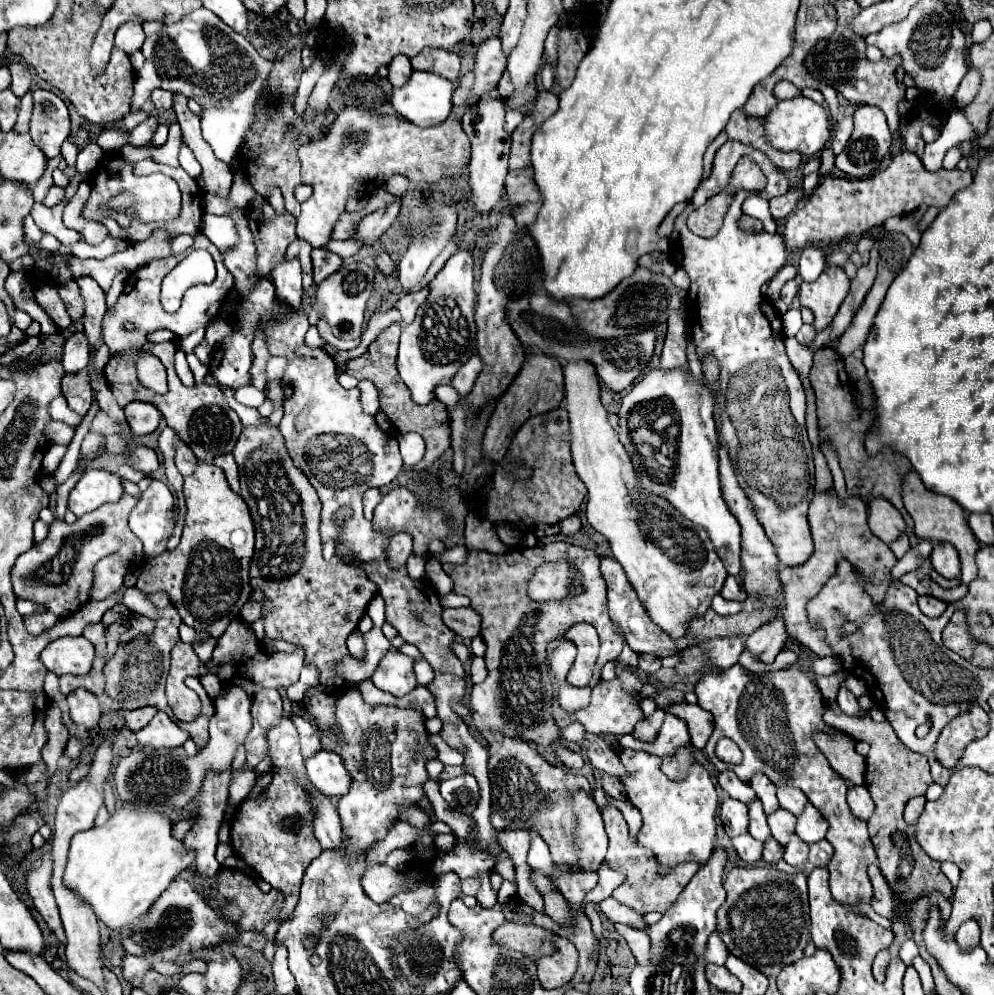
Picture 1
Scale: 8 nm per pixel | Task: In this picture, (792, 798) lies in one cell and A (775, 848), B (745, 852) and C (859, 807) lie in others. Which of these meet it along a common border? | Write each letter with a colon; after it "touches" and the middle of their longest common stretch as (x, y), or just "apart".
A: apart
B: apart
C: apart

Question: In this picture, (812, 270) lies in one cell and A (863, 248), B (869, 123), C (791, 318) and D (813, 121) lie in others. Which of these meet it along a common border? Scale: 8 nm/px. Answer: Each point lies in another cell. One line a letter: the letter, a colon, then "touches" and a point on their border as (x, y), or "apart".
A: apart
B: apart
C: apart
D: apart

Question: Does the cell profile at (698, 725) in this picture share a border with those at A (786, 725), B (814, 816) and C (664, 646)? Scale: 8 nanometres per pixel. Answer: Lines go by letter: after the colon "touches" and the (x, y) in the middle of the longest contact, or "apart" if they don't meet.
A: touches (713, 722)
B: apart
C: apart

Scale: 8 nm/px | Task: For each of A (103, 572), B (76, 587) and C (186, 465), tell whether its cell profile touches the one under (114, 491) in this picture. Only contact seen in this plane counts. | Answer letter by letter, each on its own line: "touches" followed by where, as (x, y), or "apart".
A: apart
B: touches (102, 506)
C: apart

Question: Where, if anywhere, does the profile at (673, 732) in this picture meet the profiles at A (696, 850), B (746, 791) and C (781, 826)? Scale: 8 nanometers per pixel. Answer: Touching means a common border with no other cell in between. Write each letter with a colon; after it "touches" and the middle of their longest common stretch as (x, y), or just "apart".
A: touches (641, 750)
B: apart
C: apart

